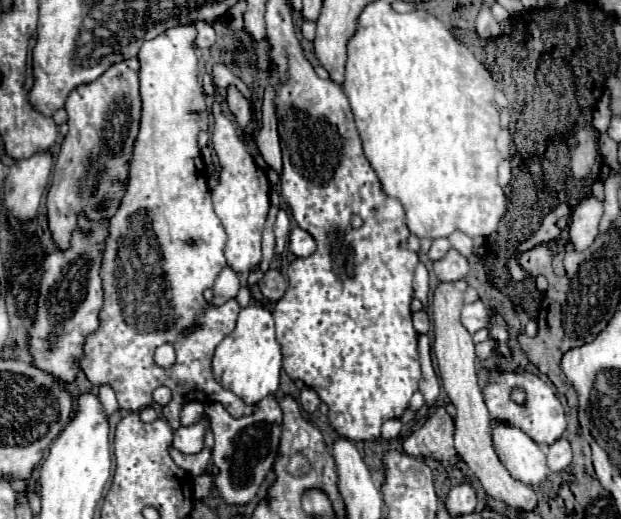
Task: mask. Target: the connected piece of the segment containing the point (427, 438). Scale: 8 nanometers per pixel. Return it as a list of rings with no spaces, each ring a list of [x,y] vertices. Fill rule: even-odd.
[[[439,407],[421,429],[403,441],[407,455],[435,457],[441,463],[455,463],[457,453],[453,447],[453,419]]]

